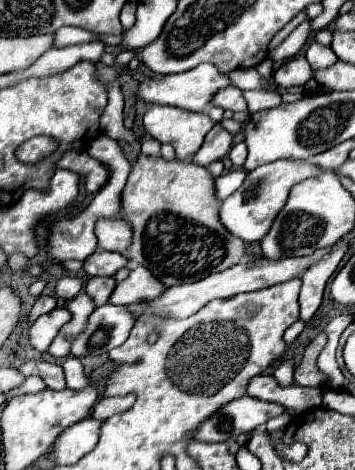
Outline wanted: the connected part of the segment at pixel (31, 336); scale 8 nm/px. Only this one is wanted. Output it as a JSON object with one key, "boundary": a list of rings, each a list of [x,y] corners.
{"boundary":[[[55,308],[43,316],[39,316],[35,320],[35,324],[29,328],[27,340],[29,346],[33,346],[39,352],[45,352],[49,348],[49,344],[53,342],[53,338],[57,336],[59,328],[69,320],[69,312],[65,308]]]}

